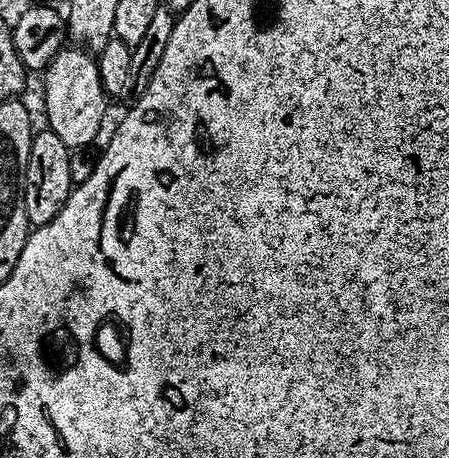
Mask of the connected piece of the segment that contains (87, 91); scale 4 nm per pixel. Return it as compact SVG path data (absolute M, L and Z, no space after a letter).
M66 46L43 72L45 115L49 118L48 130L53 131L63 145L71 149L85 149L101 131L107 96L101 84L96 58L88 50L77 47Z

